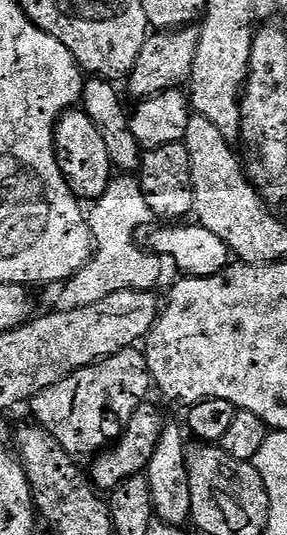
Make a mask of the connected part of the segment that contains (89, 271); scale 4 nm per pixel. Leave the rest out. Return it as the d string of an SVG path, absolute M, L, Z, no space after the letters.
M113 178L93 207L94 212L89 212L88 222L90 234L94 236L94 254L71 279L61 284L62 292L58 295L57 310L80 309L84 305L104 301L108 293L124 289L149 291L157 288L158 278L162 275L163 260L134 240L134 230L152 222L148 201L144 201L142 185L137 178Z

